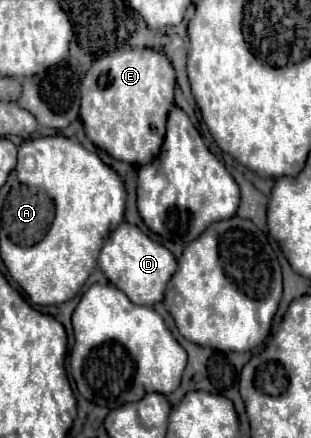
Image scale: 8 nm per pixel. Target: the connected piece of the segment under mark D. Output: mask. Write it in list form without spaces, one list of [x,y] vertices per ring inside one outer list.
[[[123,221],[107,237],[107,241],[101,249],[101,255],[99,255],[99,269],[135,305],[153,305],[163,299],[165,287],[177,269],[177,261],[169,249],[165,249],[161,243],[149,239],[137,225]]]

